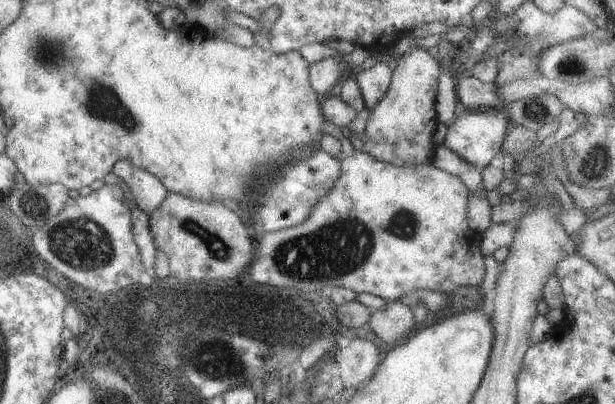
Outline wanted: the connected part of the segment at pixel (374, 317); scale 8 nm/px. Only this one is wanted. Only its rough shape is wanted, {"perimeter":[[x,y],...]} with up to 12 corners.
{"perimeter":[[398,301],[370,313],[368,331],[388,345],[402,341],[414,323]]}

